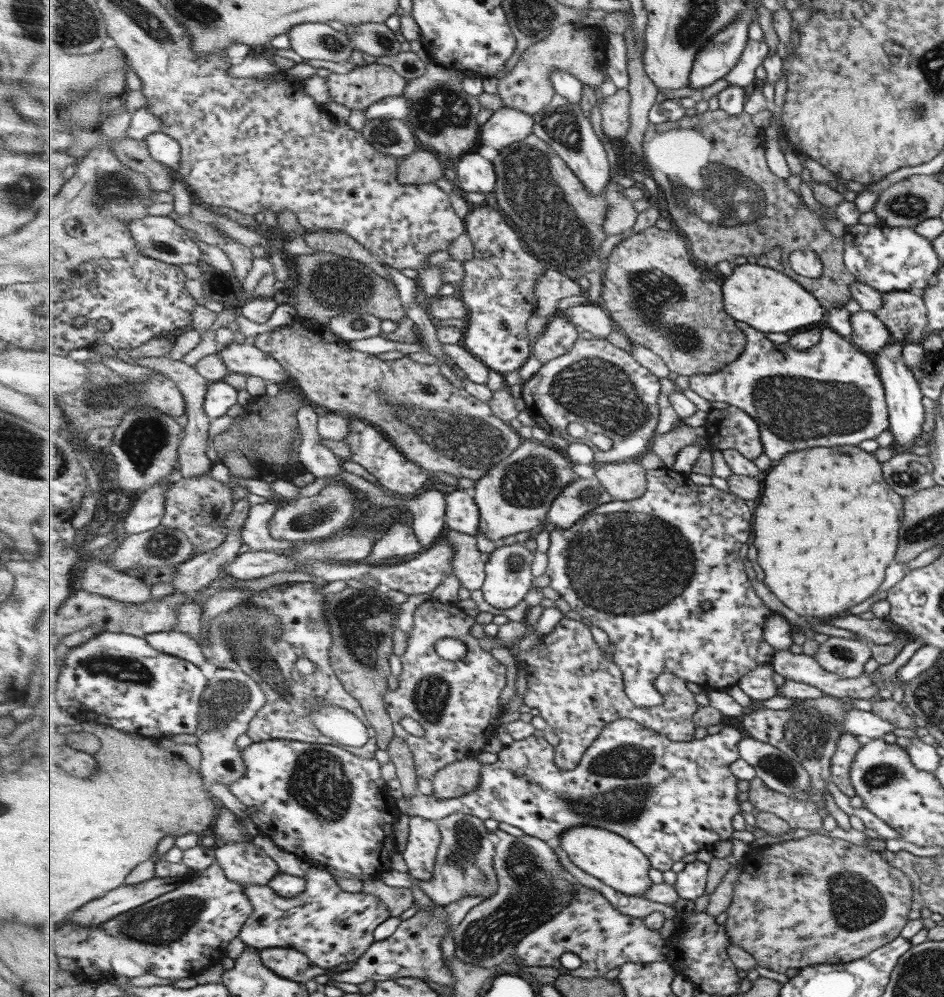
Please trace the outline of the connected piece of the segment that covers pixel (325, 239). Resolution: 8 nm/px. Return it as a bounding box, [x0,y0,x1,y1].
[306,232,391,279]

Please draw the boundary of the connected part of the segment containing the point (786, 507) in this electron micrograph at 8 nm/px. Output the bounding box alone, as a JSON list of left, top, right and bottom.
[755,446,903,620]

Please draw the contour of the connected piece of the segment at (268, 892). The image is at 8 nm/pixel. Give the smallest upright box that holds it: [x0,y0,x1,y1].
[239,867,392,969]

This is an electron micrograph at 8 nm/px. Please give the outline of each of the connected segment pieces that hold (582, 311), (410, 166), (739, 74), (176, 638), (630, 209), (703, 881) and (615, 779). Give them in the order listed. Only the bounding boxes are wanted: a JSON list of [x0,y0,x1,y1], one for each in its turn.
[[557,303,613,338],[398,148,444,185],[725,40,769,89],[145,630,210,666],[604,181,639,236],[674,858,709,900],[397,718,744,872]]

